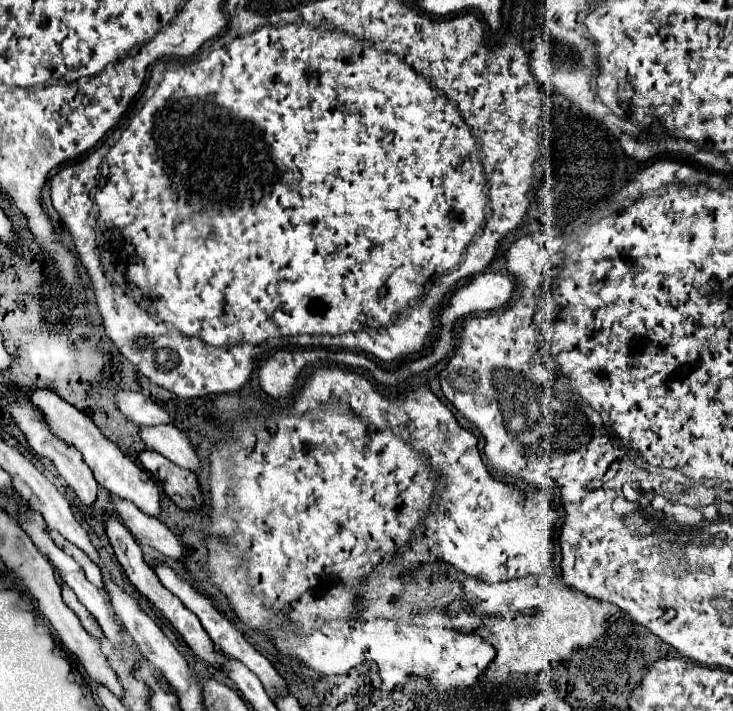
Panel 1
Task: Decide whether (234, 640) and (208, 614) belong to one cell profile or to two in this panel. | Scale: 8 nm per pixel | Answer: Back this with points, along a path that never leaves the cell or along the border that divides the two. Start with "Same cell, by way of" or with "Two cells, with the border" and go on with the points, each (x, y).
Same cell, by way of (217, 629), (206, 622)

